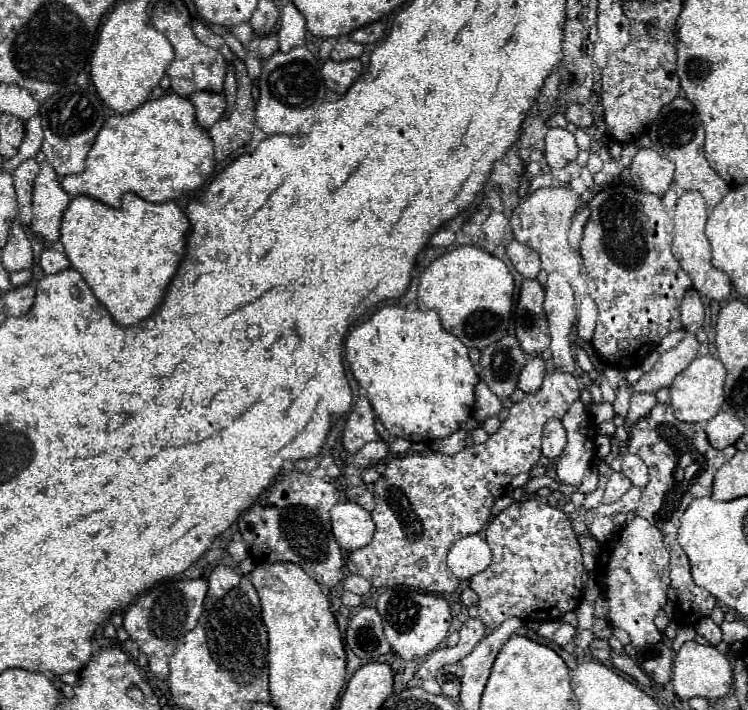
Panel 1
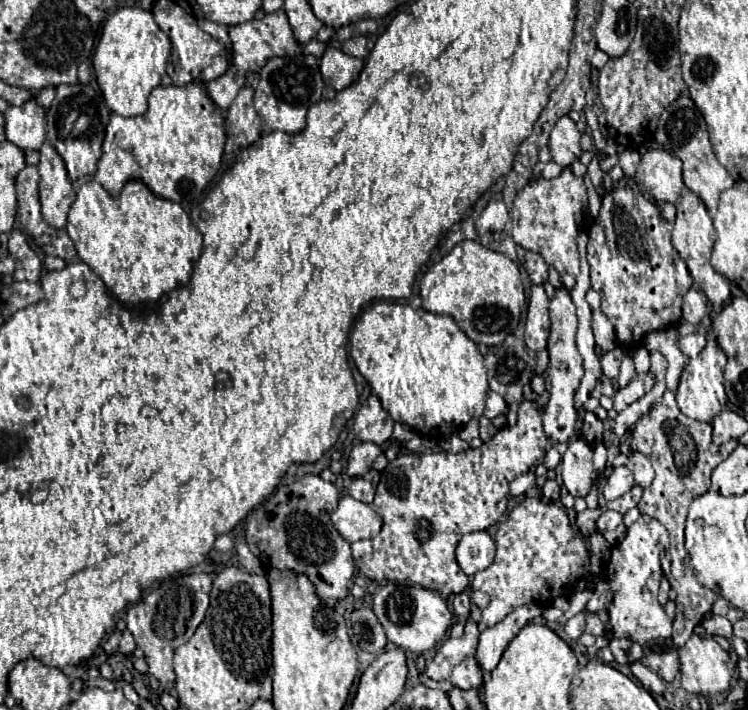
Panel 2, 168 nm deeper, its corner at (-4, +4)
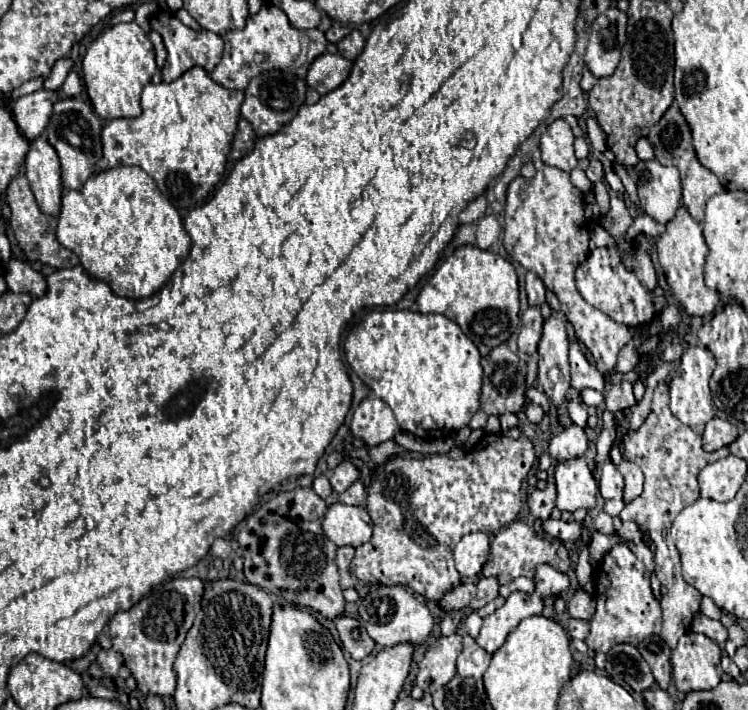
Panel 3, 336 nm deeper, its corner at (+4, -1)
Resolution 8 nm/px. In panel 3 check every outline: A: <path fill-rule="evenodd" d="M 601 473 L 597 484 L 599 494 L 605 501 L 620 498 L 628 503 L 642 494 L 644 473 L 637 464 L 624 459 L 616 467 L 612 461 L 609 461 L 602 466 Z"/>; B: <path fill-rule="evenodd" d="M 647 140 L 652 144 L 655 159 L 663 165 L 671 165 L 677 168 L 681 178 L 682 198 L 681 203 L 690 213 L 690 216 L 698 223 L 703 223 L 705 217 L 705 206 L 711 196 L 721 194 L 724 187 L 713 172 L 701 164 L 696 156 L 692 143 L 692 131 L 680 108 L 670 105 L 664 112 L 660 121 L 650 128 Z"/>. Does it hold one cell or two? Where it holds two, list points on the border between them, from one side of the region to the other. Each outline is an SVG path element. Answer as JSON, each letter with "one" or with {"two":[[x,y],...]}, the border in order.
{"A":{"two":[[617,467],[624,480],[623,498]]},"B":"one"}

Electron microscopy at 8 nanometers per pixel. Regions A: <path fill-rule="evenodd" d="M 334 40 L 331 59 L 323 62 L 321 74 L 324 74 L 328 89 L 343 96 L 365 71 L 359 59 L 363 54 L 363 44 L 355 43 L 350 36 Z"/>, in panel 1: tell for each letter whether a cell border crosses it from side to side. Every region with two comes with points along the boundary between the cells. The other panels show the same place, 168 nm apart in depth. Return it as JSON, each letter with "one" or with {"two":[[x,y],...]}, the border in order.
{"A":{"two":[[358,58],[353,57],[345,60],[330,59]]}}

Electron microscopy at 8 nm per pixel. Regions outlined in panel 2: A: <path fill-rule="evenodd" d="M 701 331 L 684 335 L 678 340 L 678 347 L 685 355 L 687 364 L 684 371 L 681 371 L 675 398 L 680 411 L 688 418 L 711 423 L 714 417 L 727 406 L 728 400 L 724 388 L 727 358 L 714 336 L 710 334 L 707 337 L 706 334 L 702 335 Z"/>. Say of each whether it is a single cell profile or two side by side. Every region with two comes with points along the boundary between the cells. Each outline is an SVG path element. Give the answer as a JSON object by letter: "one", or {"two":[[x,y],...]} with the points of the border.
{"A":{"two":[[707,337],[703,347],[695,355],[686,358]]}}

